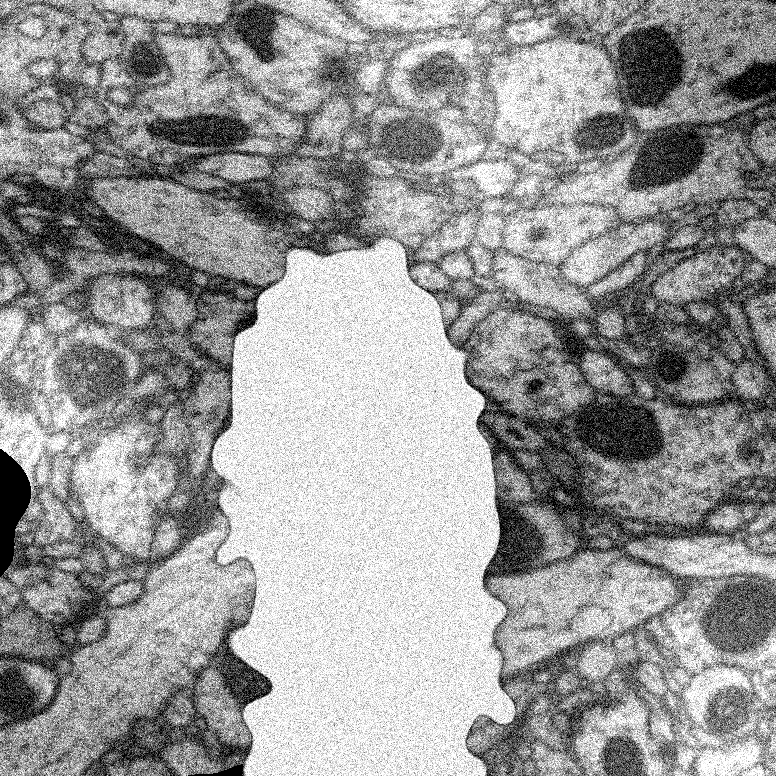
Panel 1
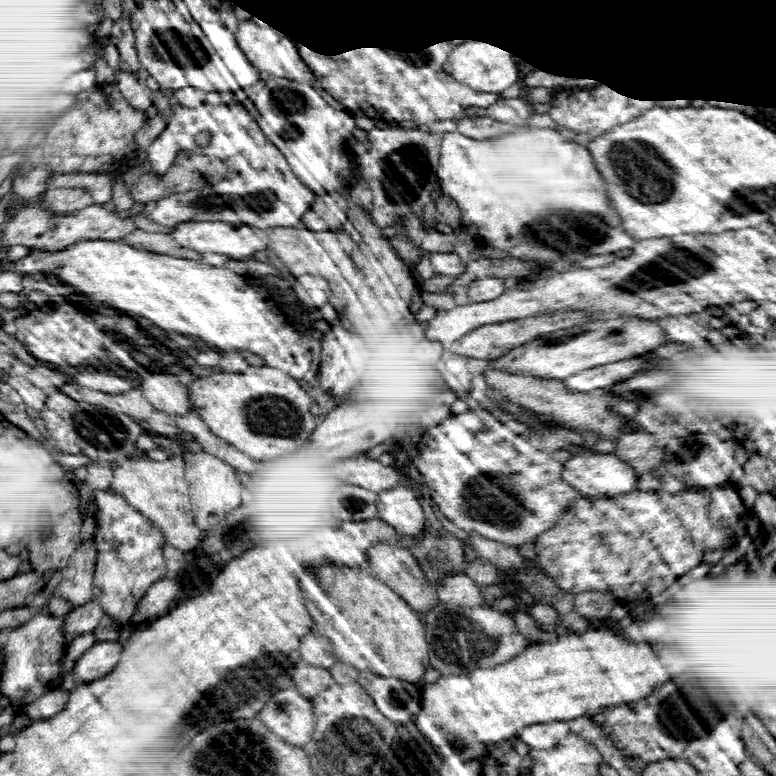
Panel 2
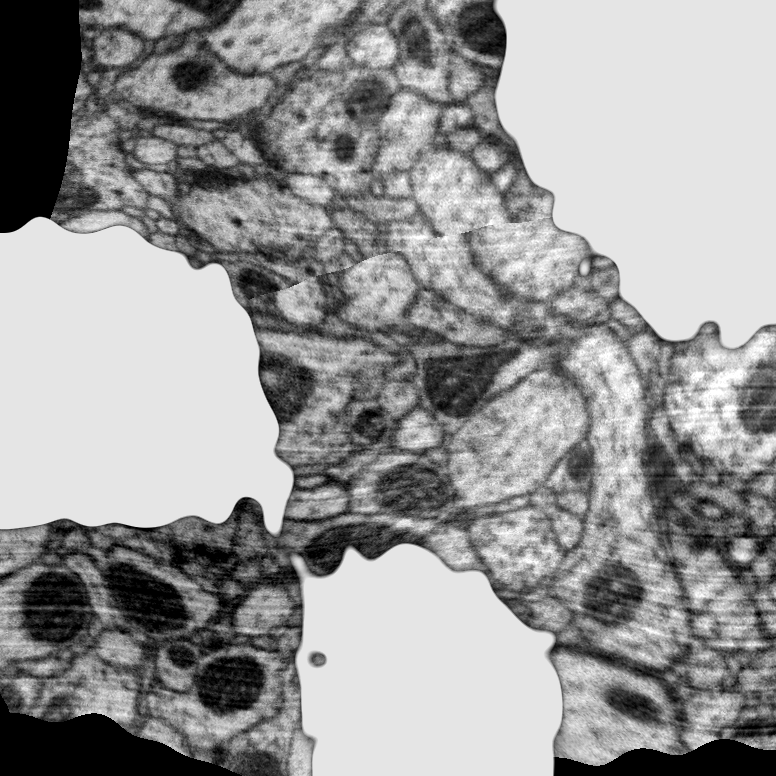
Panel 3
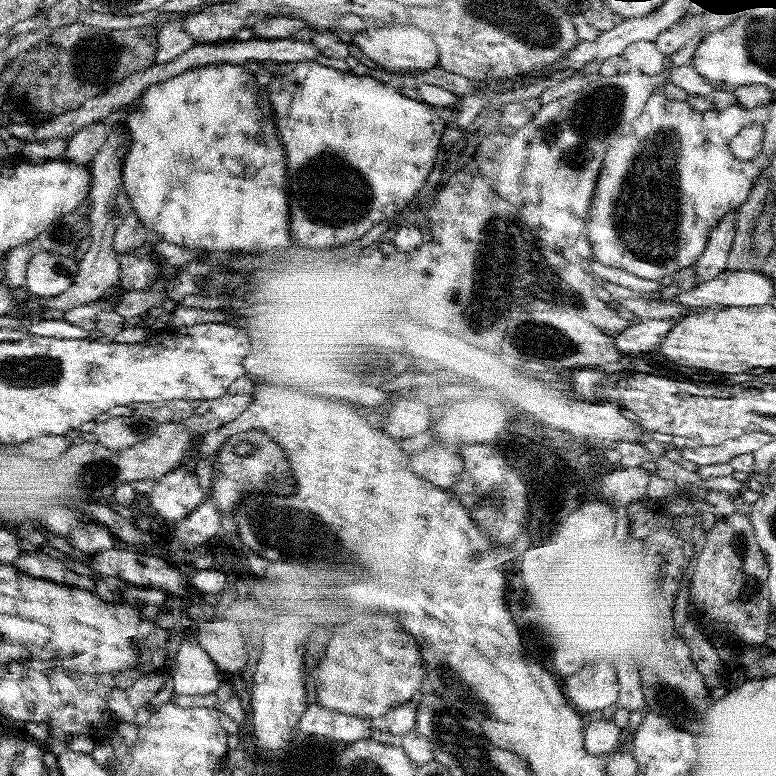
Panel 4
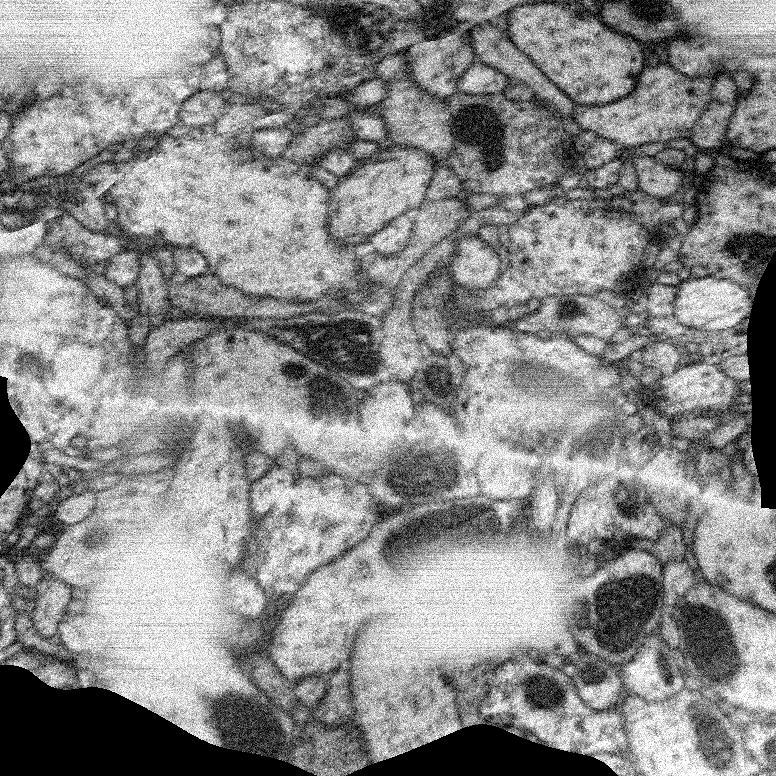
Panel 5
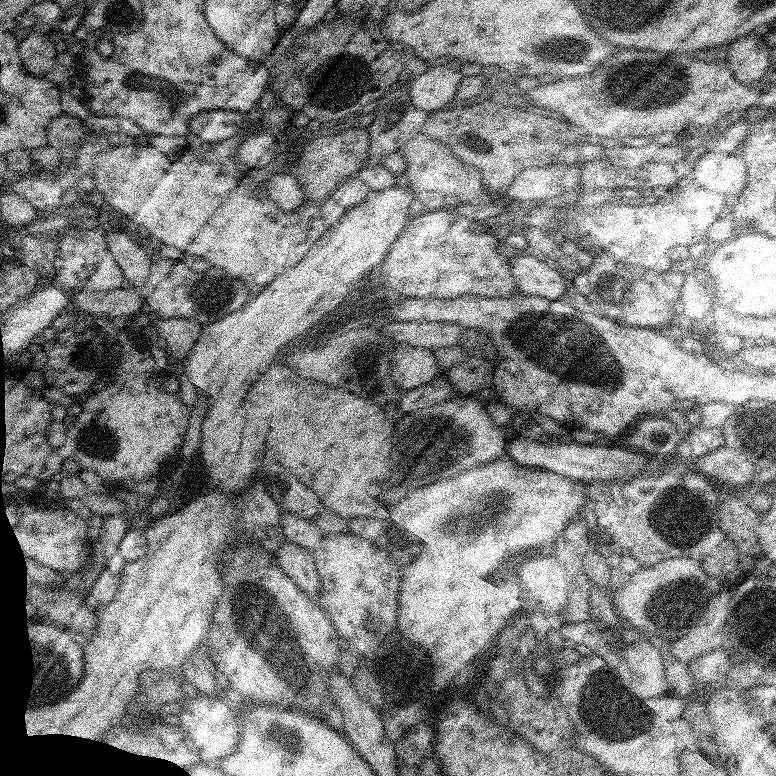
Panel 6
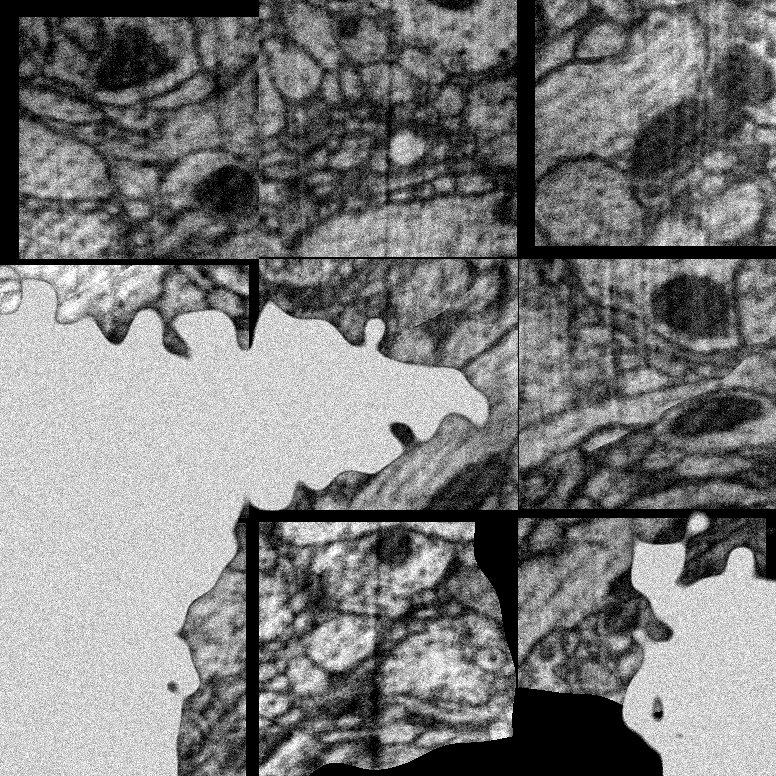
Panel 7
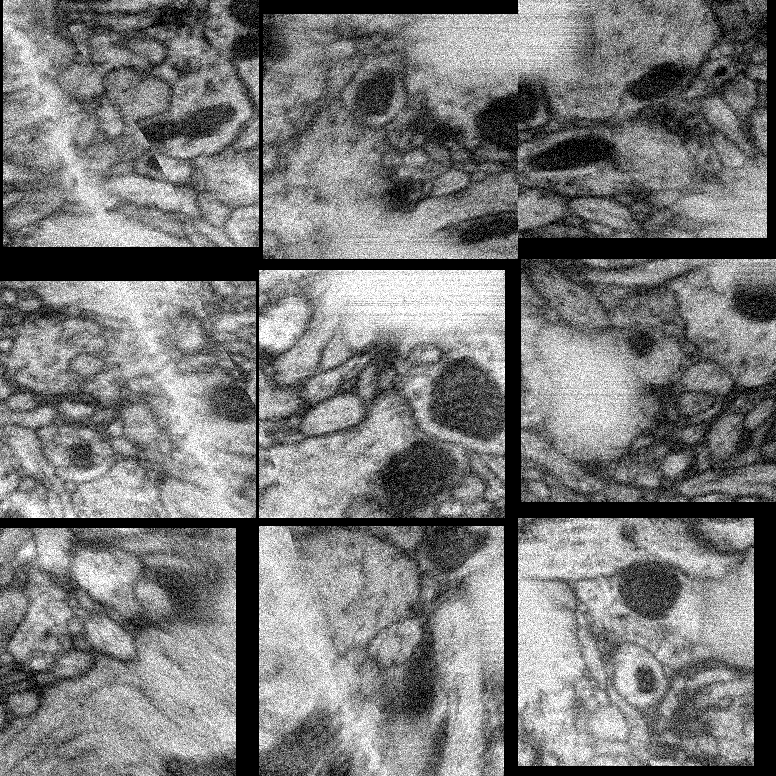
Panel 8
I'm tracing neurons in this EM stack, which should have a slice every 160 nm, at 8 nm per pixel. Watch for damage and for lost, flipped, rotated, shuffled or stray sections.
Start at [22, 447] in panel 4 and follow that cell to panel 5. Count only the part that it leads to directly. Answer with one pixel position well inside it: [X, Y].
[660, 302]

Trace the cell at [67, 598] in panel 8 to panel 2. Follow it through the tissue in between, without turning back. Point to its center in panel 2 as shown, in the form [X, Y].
[32, 662]

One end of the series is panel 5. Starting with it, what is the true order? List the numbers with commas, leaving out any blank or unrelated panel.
5, 3, 6, 1, 2, 8, 7, 4

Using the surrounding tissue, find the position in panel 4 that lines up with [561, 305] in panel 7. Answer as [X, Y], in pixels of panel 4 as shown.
[433, 210]

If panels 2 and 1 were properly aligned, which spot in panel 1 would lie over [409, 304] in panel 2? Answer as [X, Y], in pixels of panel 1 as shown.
[435, 220]

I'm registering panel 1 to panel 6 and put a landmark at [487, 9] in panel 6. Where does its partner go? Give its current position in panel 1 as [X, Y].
[564, 95]

